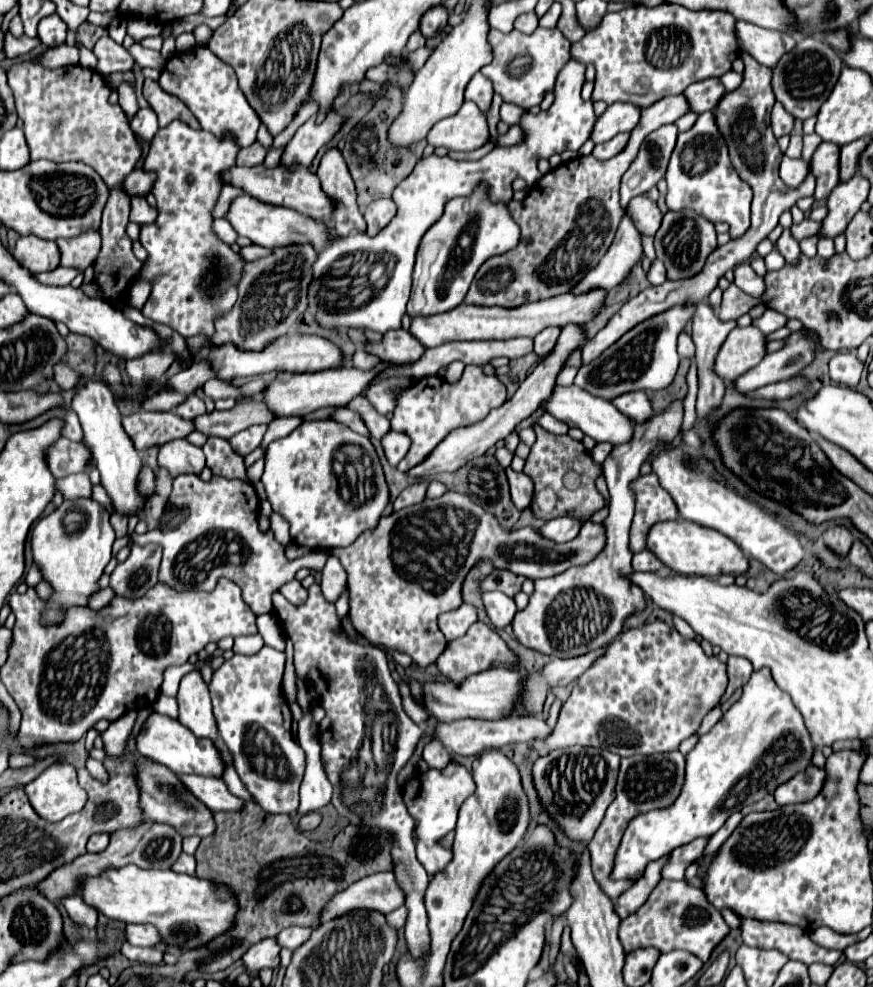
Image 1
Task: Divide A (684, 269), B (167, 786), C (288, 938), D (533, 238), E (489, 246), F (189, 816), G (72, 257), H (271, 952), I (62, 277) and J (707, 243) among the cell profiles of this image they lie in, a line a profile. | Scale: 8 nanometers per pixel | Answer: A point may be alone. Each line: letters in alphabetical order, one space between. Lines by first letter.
A J
B F
C
D
E
G
H
I

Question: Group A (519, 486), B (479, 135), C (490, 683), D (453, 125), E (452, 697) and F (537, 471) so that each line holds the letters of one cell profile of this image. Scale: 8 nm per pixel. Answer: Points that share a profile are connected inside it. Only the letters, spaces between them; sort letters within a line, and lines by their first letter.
A
B D
C E
F

